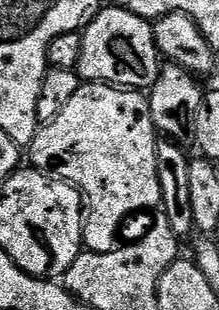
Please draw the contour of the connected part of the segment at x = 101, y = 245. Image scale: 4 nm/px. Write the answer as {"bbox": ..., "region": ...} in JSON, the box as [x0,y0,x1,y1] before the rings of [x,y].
{"bbox":[28,82,162,252],"region":[[[93,82],[83,83],[76,90],[76,94],[72,94],[68,106],[64,106],[64,110],[60,110],[60,114],[56,114],[56,118],[50,124],[41,125],[38,133],[34,136],[34,141],[29,144],[28,152],[30,152],[29,163],[38,171],[47,173],[59,180],[65,180],[68,184],[73,184],[84,197],[84,204],[88,211],[84,216],[82,225],[82,243],[87,252],[112,252],[116,247],[114,239],[118,236],[118,227],[122,224],[125,216],[130,216],[133,212],[142,212],[145,208],[158,208],[162,203],[160,178],[157,174],[157,144],[160,136],[156,131],[152,122],[152,114],[150,113],[150,101],[141,91],[131,90],[129,88],[116,88],[113,84],[96,84]]]}

